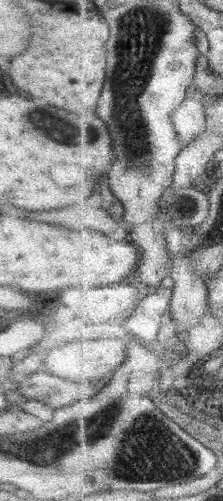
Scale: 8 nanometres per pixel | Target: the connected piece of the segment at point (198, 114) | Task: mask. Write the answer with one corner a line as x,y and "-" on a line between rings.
194,93
172,113
173,125
176,126
180,141
185,146
198,140
206,132
206,105
203,99

